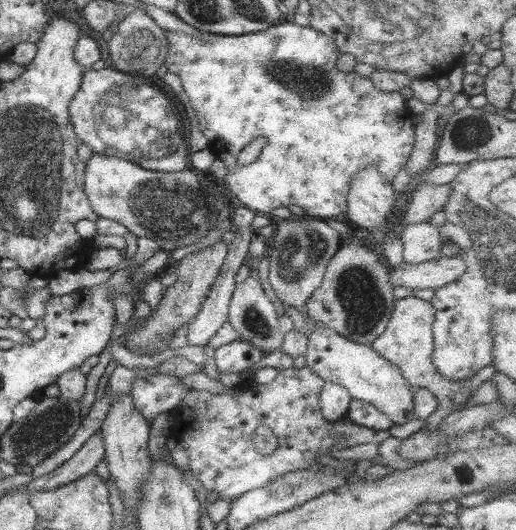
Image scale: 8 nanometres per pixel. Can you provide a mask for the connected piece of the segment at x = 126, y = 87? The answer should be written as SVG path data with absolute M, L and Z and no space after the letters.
M115 68L85 69L79 91L69 106L77 138L94 154L117 156L147 170L189 168L187 138L180 135L181 118L175 114L174 98L165 88L157 90L148 77L124 73Z

